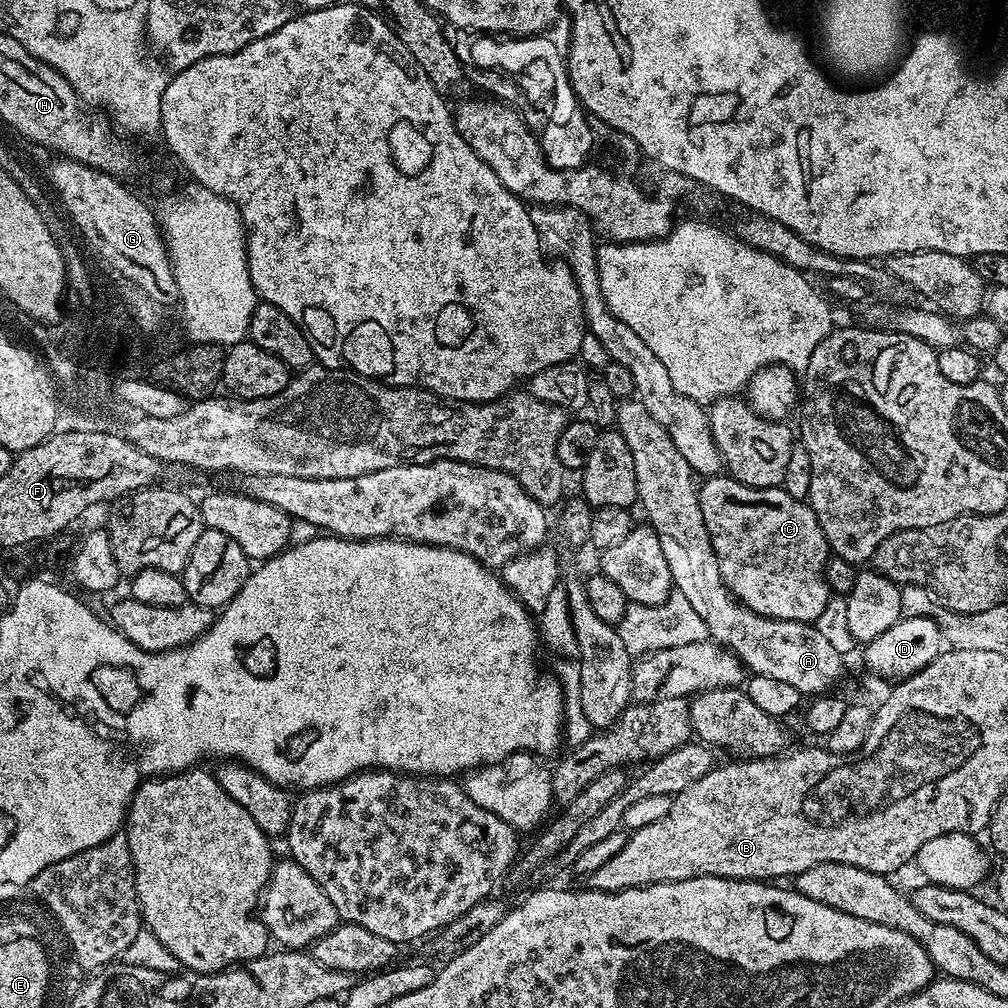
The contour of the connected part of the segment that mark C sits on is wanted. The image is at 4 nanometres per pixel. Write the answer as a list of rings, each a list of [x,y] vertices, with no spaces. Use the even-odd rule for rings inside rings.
[[[724,474],[709,476],[699,485],[700,509],[714,546],[718,560],[718,570],[725,587],[733,597],[750,610],[775,620],[793,620],[812,624],[830,597],[825,568],[830,557],[830,549],[818,526],[814,510],[802,500],[790,498],[790,494],[779,488],[751,488],[739,484]]]

